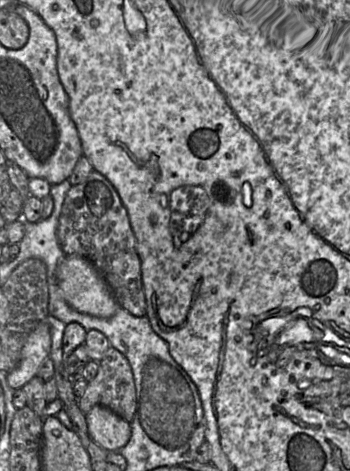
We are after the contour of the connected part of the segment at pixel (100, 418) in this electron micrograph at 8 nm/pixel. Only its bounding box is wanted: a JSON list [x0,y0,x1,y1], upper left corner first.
[87,405,131,451]

